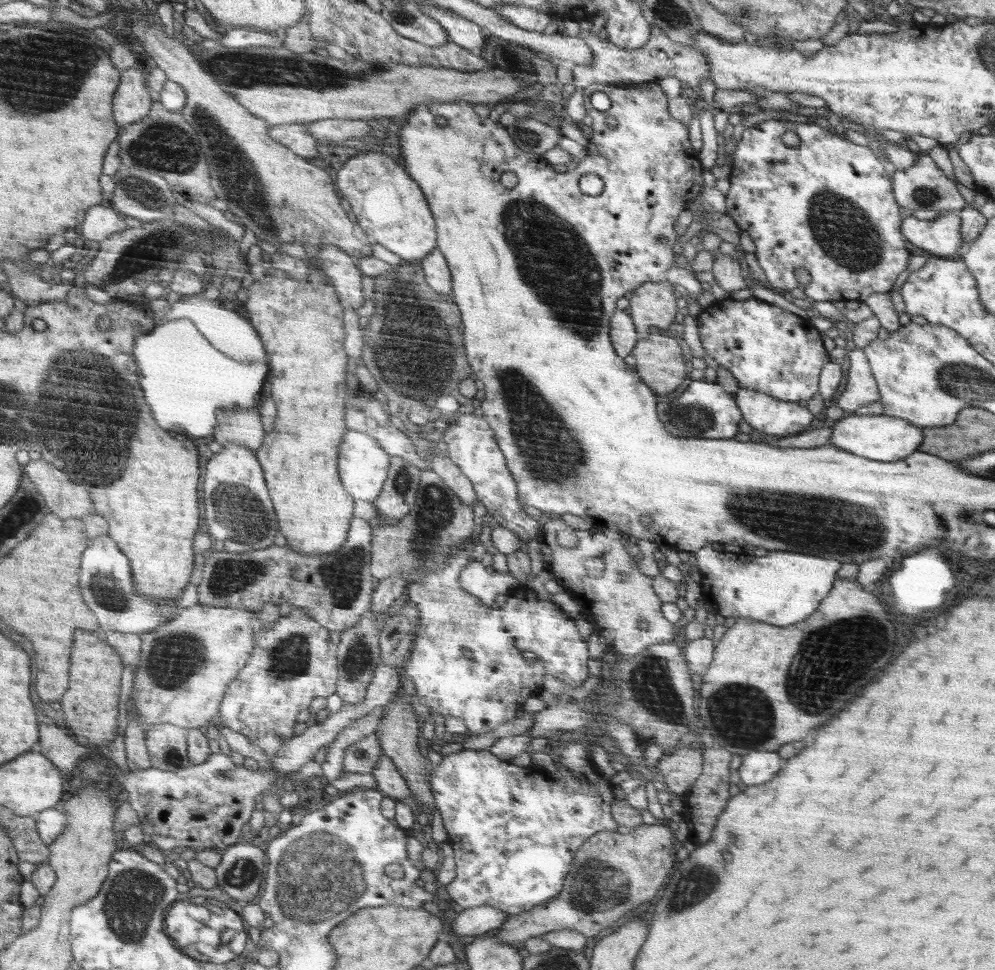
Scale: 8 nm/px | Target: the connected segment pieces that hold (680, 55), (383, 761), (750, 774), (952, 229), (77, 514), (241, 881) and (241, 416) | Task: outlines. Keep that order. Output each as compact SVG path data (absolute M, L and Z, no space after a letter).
M653 25L652 34L649 41L640 48L620 48L612 44L604 34L594 35L584 29L580 30L580 38L592 49L593 62L590 64L576 64L572 66L576 90L561 106L563 114L569 122L576 125L583 123L583 116L586 114L583 108L582 91L592 84L648 84L668 77L676 77L682 83L688 84L690 89L700 91L700 83L704 79L710 78L709 62L702 51L684 46L679 42L670 40L663 29Z
M381 754L375 769L371 772L376 779L377 789L384 791L386 797L404 800L411 796L411 790L408 788L406 780L400 774L397 766L391 758Z
M758 750L745 754L738 768L741 781L747 786L764 784L774 778L778 770L782 770L786 760L782 760L776 752L760 752Z
M952 211L934 220L918 220L907 213L903 221L904 238L934 257L956 256L964 246L960 231L960 216Z
M46 460L31 461L26 465L28 476L36 482L38 490L46 496L48 506L62 518L86 518L95 512L88 490L54 464Z
M237 843L222 851L221 861L215 866L214 872L217 876L217 886L220 886L232 899L253 902L258 896L260 884L265 878L267 863L263 848L249 843Z
M228 407L218 410L218 425L213 436L220 444L242 444L256 450L261 447L264 429L258 408Z

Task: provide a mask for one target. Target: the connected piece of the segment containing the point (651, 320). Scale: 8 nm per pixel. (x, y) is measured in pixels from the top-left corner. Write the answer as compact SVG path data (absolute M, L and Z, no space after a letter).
M668 281L639 286L629 299L628 313L633 320L638 341L650 335L650 328L668 328L678 314L674 288Z

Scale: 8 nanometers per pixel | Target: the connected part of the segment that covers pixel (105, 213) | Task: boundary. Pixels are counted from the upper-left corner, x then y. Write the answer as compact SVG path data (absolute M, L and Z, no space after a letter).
M100 204L88 210L86 221L80 227L79 232L84 238L100 241L128 228L130 227L126 225L122 214L113 206Z

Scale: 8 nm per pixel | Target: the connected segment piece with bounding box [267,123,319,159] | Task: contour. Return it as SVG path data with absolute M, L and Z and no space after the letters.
M302 123L269 126L267 133L269 138L282 143L283 146L294 151L296 155L310 159L319 154L317 150L319 142L314 137L310 137L306 128L308 128L307 124Z

